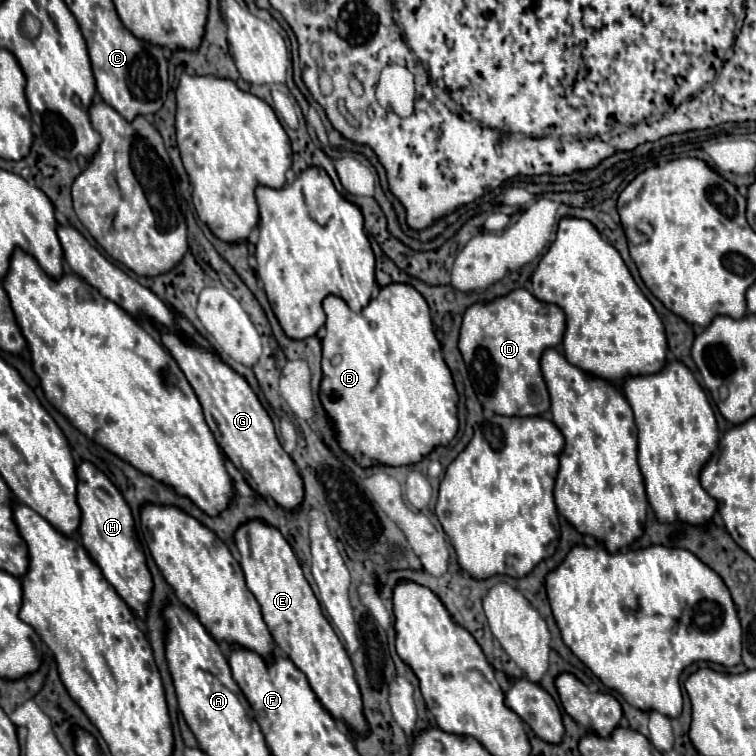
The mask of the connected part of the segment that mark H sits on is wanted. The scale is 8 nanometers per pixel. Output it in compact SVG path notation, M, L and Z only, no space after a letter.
M82 463L78 467L78 503L82 509L80 539L92 561L100 567L102 575L116 589L116 593L130 605L136 617L146 619L148 601L152 597L152 575L146 567L146 557L136 545L134 537L134 517L128 509L124 497L110 483L110 479L98 471L92 463Z

